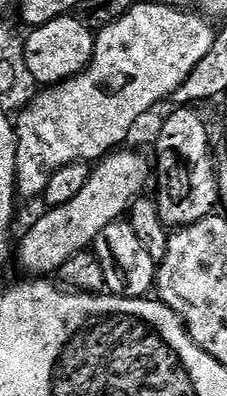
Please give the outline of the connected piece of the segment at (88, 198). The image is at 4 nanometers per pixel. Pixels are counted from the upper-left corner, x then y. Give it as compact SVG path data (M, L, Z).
M112 151L102 158L92 168L89 179L73 199L64 205L56 205L48 208L44 217L39 217L27 229L27 234L17 241L17 257L19 253L19 265L27 275L51 275L58 274L79 253L90 250L106 234L112 225L120 220L119 217L130 210L135 198L144 192L143 184L147 181L147 161L139 153L123 153L124 151Z

